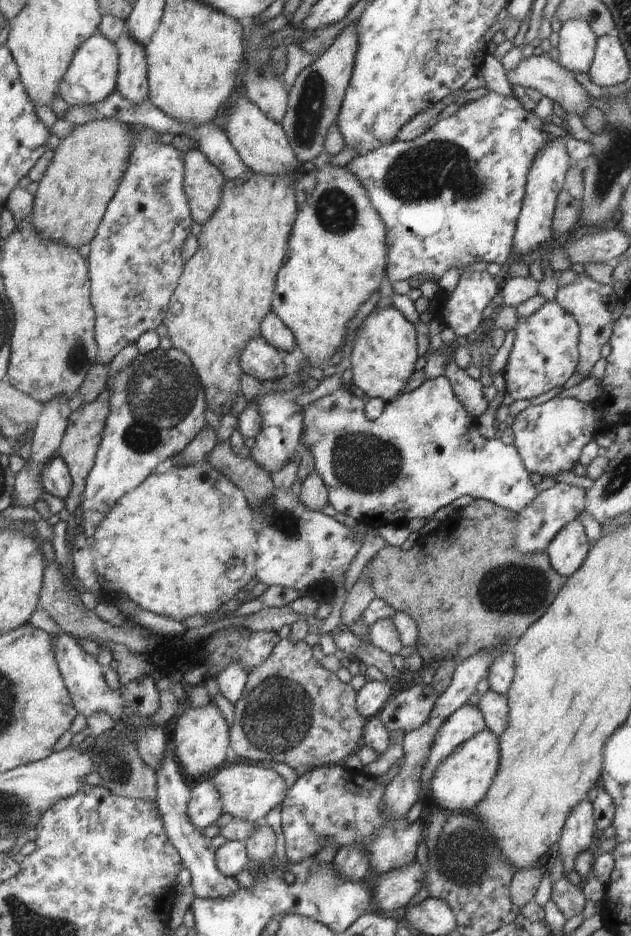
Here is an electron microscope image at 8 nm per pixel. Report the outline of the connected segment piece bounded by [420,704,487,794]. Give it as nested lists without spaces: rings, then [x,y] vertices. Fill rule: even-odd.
[[[464,704],[462,708],[448,716],[444,720],[444,724],[438,728],[436,738],[432,742],[432,748],[430,748],[430,754],[428,754],[428,760],[422,768],[420,790],[430,794],[430,784],[432,784],[430,780],[434,776],[436,768],[440,768],[440,764],[448,756],[451,756],[452,752],[460,747],[460,744],[476,737],[478,732],[482,732],[486,728],[482,712],[472,704]]]

